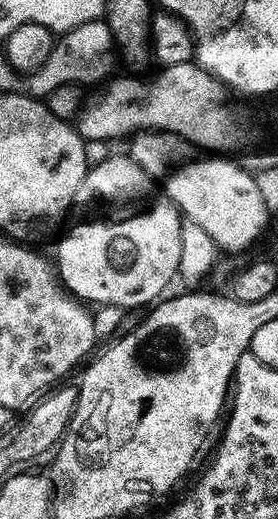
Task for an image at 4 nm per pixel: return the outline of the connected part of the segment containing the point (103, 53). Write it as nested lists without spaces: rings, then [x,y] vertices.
[[[105,20],[89,21],[61,34],[54,42],[52,55],[48,55],[44,64],[35,73],[25,74],[21,78],[21,88],[31,97],[45,99],[52,91],[56,91],[56,87],[65,85],[88,87],[96,84],[97,81],[105,82],[114,69],[114,57],[116,61],[114,36],[110,34]]]

